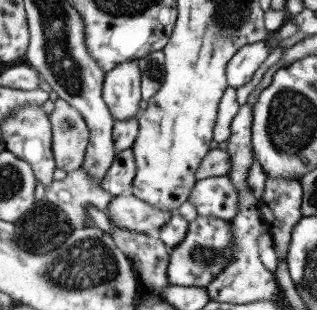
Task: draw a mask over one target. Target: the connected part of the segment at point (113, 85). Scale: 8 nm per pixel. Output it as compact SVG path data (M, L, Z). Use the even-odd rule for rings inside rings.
M136 60L117 64L104 73L101 97L113 121L129 119L139 113L140 76Z

